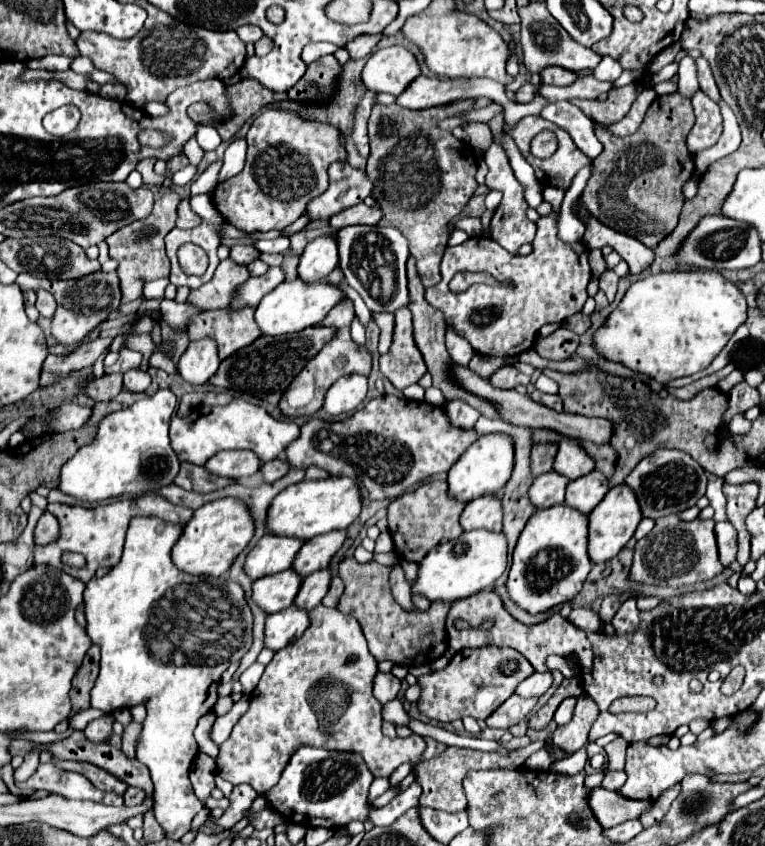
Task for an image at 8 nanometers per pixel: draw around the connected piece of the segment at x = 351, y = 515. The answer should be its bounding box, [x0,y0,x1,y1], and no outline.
[266,475,362,539]

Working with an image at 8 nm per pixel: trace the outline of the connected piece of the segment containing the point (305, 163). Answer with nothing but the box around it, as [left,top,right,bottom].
[212,109,346,235]

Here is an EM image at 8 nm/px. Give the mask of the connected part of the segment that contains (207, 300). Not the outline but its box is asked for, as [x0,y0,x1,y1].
[186,259,248,311]

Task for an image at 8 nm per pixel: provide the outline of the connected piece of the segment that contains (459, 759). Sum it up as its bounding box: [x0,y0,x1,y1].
[414,747,506,813]

